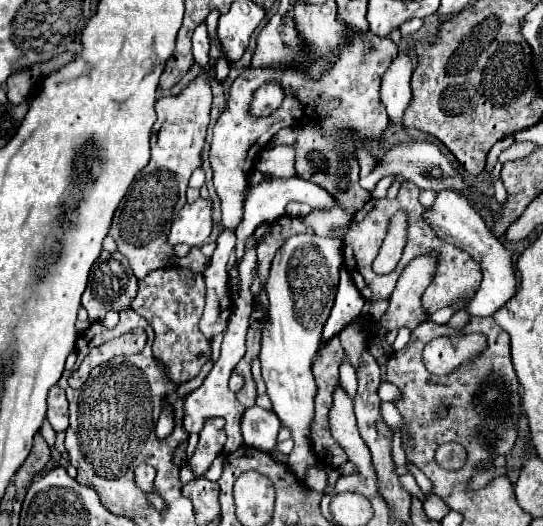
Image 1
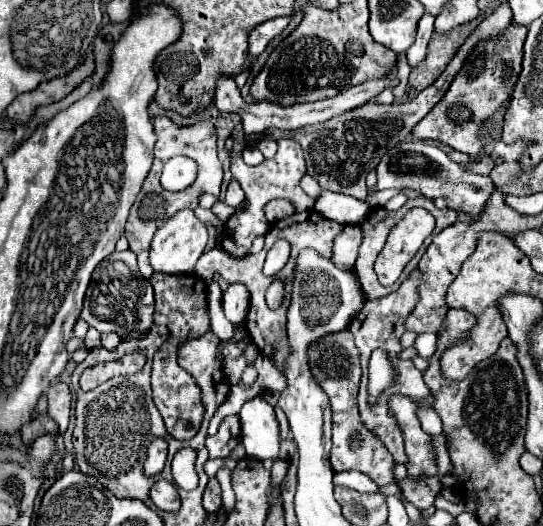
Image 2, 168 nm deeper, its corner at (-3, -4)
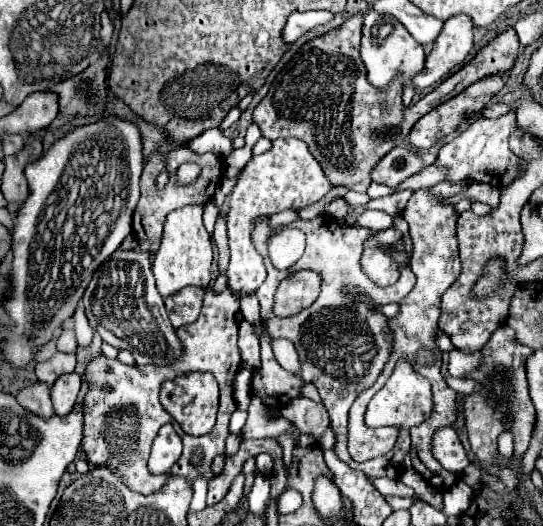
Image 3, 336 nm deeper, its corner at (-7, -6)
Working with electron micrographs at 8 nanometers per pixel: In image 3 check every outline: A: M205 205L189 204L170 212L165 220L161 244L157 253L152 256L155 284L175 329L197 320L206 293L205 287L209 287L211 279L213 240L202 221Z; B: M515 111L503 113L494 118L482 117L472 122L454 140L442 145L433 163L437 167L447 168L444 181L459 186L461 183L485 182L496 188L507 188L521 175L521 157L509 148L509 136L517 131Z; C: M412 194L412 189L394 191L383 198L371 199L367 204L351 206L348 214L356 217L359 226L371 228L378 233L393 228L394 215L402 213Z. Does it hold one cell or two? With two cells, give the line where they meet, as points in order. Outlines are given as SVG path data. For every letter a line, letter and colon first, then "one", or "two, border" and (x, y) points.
A: two, border (204, 287), (200, 285), (186, 285), (175, 294), (169, 295), (164, 299)
B: one
C: two, border (393, 215), (383, 210), (368, 209), (355, 216)

